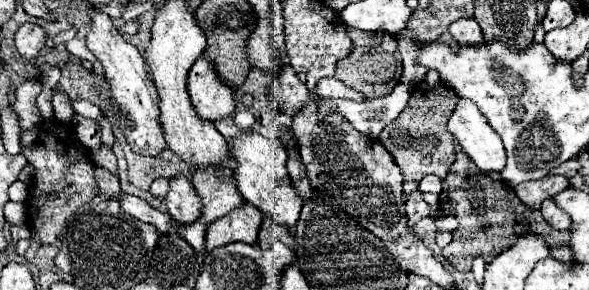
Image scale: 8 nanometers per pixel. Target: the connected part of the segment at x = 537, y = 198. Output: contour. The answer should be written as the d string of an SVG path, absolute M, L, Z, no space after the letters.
M545 176L541 180L535 180L535 182L523 182L515 188L515 194L517 198L531 210L539 210L541 208L541 202L545 198L551 198L553 194L559 194L561 190L569 188L569 180L565 176Z

